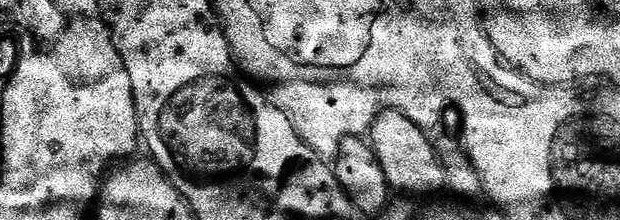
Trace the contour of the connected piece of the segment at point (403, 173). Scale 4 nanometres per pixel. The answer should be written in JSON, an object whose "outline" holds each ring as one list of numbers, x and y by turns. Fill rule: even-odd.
{"outline":[[389,110,380,113,380,117,372,123,370,143,372,153,378,158,382,166,382,174,386,174,389,189,396,188,400,194,409,197,428,196,431,192,444,192,448,187,446,170,440,164,440,156,436,153,436,146,425,129,420,128,404,112]]}

